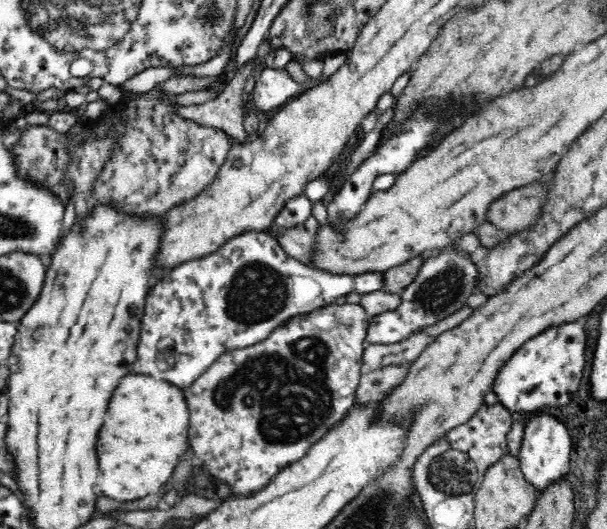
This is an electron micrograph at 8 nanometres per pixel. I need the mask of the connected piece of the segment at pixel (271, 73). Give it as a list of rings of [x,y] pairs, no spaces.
[[[265,67],[260,71],[259,79],[251,92],[250,103],[255,109],[279,109],[287,101],[317,84],[319,81],[309,76],[305,82],[298,83],[283,68]]]

